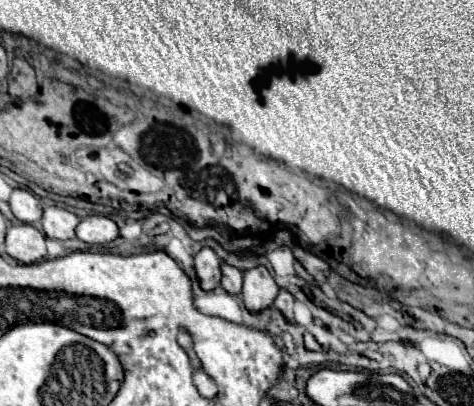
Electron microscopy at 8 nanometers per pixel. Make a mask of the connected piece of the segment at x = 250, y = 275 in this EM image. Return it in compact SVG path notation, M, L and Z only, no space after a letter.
M255 266L243 272L243 302L249 312L265 310L273 304L275 296L279 292L279 286L271 278L269 270L265 266Z

